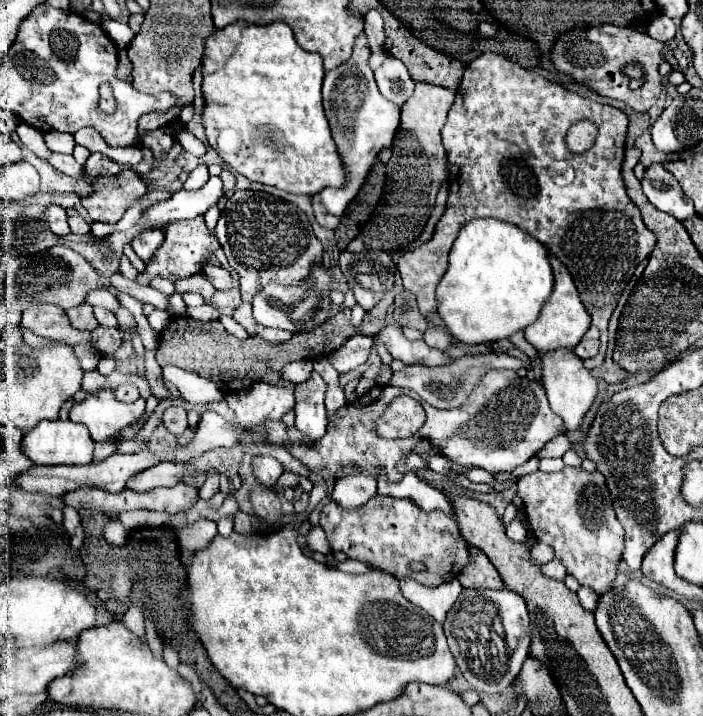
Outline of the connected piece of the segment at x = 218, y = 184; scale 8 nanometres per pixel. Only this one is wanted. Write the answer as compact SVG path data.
M210 176L210 180L198 190L180 190L170 200L158 202L146 212L150 218L150 228L158 228L162 222L174 220L192 220L204 216L210 206L214 206L224 196L222 178Z

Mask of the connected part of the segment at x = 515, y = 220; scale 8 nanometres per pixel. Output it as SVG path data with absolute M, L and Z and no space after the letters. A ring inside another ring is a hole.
M486 52L468 64L462 84L456 92L454 106L448 112L448 120L442 128L442 140L448 152L450 174L450 196L442 218L436 224L434 236L428 244L408 250L400 256L398 270L404 288L414 292L422 316L436 312L436 286L448 268L448 252L456 240L460 228L476 218L496 218L530 232L542 242L574 276L574 284L580 292L582 304L586 306L592 324L600 330L600 354L606 352L606 332L612 310L616 308L622 290L626 288L636 266L650 256L656 246L656 236L644 226L638 208L626 194L622 180L624 140L626 140L628 118L622 110L594 100L586 100L578 94L564 90L558 84L548 82L540 74L526 72L516 62ZM578 120L592 120L598 124L598 138L594 146L584 154L572 154L566 148L566 132Z

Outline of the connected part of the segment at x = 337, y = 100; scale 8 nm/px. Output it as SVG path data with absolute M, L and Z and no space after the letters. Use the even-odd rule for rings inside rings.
M362 32L354 44L352 60L348 60L348 64L338 66L336 70L328 70L322 86L324 112L330 122L332 138L336 142L346 172L346 184L342 188L324 188L320 192L324 208L334 216L342 216L348 202L358 194L380 150L392 146L394 134L400 126L400 108L380 94L374 82L374 74L366 64L368 56L370 56L370 46L366 34Z

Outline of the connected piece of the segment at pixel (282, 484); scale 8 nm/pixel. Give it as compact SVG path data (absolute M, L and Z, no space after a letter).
M284 470L282 476L278 478L274 490L278 490L278 488L288 488L288 486L290 486L290 488L296 488L296 486L298 486L298 476L296 476L294 472L290 472L290 470Z

